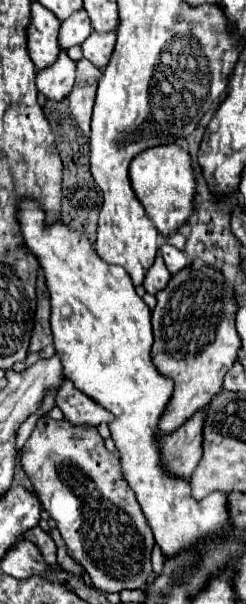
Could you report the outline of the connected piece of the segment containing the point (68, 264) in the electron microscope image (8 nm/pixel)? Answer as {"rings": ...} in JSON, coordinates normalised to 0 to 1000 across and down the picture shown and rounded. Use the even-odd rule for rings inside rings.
{"rings":[[[89,328],[65,338],[65,361],[81,368],[81,384],[106,411],[154,427],[179,447],[179,464],[203,487],[203,543],[220,556],[228,586],[244,589],[244,599],[252,599],[252,619],[260,626],[293,629],[309,642],[325,642],[382,666],[398,666],[415,675],[431,675],[472,689],[463,699],[447,702],[447,715],[488,748],[488,772],[496,772],[504,791],[520,795],[528,808],[545,811],[577,838],[585,854],[602,858],[634,901],[659,907],[675,921],[691,921],[732,911],[756,911],[772,901],[789,901],[797,894],[846,884],[919,881],[935,874],[935,864],[927,864],[935,858],[927,858],[927,838],[919,838],[927,828],[911,815],[862,815],[821,828],[789,828],[772,818],[764,795],[691,791],[650,775],[650,738],[626,719],[642,715],[650,685],[667,682],[699,656],[707,632],[659,623],[618,603],[610,510],[553,487],[512,447],[496,440],[423,434],[390,421],[374,401],[333,384],[276,377],[252,364],[187,371],[187,351],[138,328]]]}

